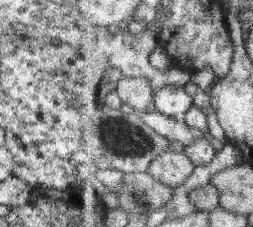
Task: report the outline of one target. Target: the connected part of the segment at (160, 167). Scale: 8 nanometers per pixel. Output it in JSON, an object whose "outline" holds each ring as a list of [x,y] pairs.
{"outline":[[[170,150],[162,151],[148,166],[147,173],[156,181],[175,188],[192,175],[196,165],[187,154]]]}

